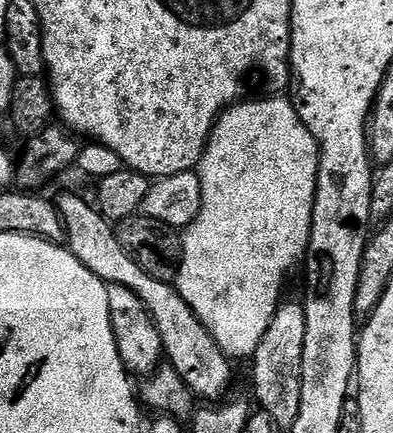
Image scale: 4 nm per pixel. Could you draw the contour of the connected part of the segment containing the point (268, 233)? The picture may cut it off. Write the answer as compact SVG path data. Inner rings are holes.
M263 96L258 100L260 102L243 100L224 110L219 115L215 126L211 129L211 141L208 142L207 151L203 153L203 158L199 161L197 167L203 206L194 222L186 227L181 238L181 257L179 260L179 277L177 279L179 294L185 300L185 304L189 304L191 311L202 320L203 327L211 333L213 340L231 360L236 360L235 358L250 359L254 355L269 328L269 324L273 320L275 310L281 304L279 293L283 290L283 281L286 280L287 273L299 261L300 265L308 257L311 245L311 221L313 220L315 189L319 179L319 144L309 132L309 128L305 128L301 116L297 116L295 105L286 97L283 98L283 96Z

